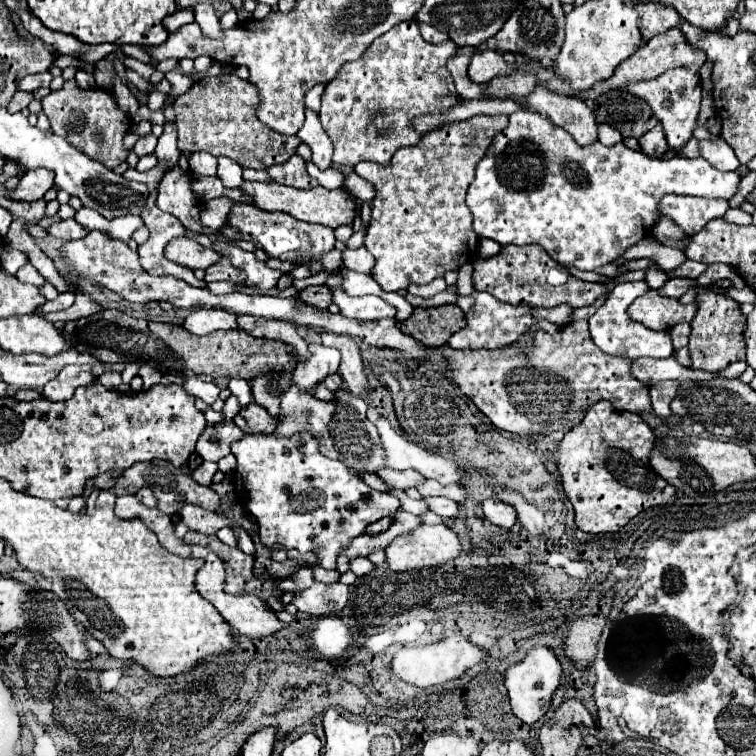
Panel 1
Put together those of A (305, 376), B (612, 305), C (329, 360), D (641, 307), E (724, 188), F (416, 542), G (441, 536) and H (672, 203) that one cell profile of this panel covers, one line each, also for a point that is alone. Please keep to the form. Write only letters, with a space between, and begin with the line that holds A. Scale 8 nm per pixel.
A C
B
D
E
F G
H

